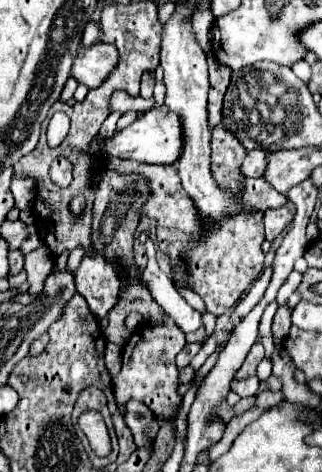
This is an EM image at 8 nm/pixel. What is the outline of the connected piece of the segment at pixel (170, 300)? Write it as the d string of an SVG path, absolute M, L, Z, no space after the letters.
M145 242L144 246L149 259L147 268L143 270L143 276L151 276L151 294L153 294L153 298L159 302L159 306L165 310L165 314L171 316L175 320L175 324L179 324L179 328L183 332L197 330L203 324L201 314L197 310L193 310L181 298L181 294L175 290L173 282L159 270L155 259L156 244Z

